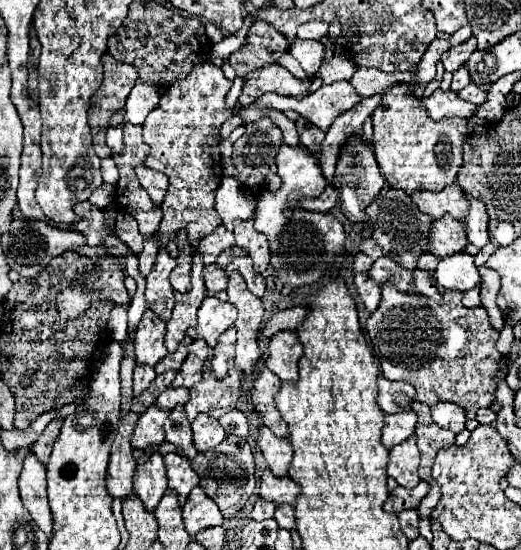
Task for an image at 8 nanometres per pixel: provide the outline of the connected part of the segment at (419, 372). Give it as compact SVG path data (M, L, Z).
M387 282L387 284L383 286L383 298L381 298L379 310L375 310L375 314L371 314L371 318L367 320L367 326L365 326L365 328L367 328L367 334L369 334L369 338L371 338L373 350L375 350L375 354L379 356L381 372L383 372L383 376L385 376L387 380L405 380L405 382L409 382L409 384L415 388L415 400L417 400L417 402L423 402L423 404L429 404L429 406L433 406L433 404L437 404L437 402L441 402L441 400L445 400L445 402L455 402L455 404L459 404L459 406L467 412L467 418L475 418L475 414L477 414L479 408L491 406L491 402L493 402L493 390L495 390L495 388L493 388L491 376L495 374L497 362L499 362L499 358L501 358L501 354L499 354L497 348L495 348L495 342L497 342L497 338L499 338L499 332L491 326L489 316L487 316L487 310L485 310L483 306L471 310L471 308L465 308L465 306L463 306L463 302L461 302L461 292L457 292L457 290L441 290L441 292L445 294L445 296L443 296L443 304L439 304L439 302L427 298L427 296L407 296L407 294L399 292L391 282Z

